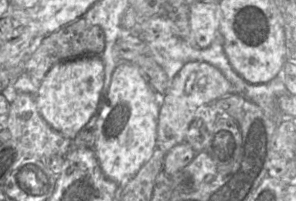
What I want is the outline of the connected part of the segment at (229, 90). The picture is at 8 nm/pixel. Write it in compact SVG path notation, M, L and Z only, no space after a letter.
M200 61L186 63L171 79L166 93L159 97L160 115L158 120L157 147L167 153L174 146L183 143L198 107L236 93L237 91L233 85L213 65Z

